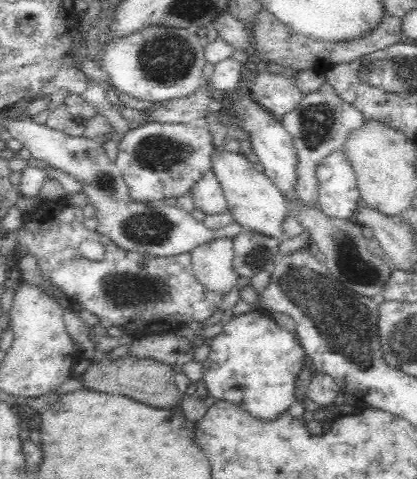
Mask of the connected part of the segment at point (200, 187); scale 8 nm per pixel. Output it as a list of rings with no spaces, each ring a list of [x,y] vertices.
[[[212,167],[194,183],[190,194],[193,196],[194,207],[205,215],[218,214],[228,209],[223,188]]]

